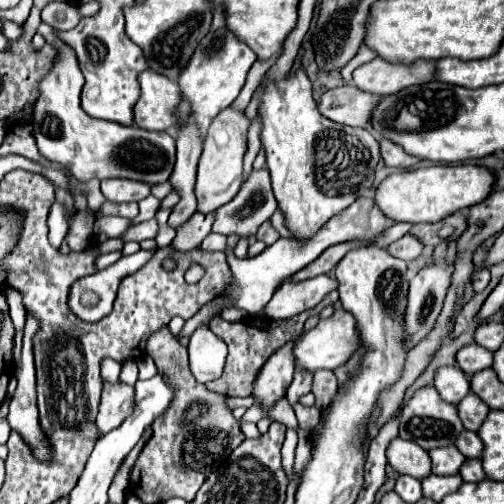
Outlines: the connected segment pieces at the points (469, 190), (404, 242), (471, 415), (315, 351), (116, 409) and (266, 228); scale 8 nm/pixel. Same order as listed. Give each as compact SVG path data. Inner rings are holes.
M429 166L417 170L403 170L387 176L377 188L375 202L381 212L395 222L437 222L487 200L487 196L493 192L493 184L495 176L483 166Z
M405 234L397 242L389 244L387 246L387 252L393 254L395 258L401 258L401 260L415 260L417 256L421 256L423 244L413 234Z
M473 394L465 396L465 400L461 400L457 404L457 414L459 414L459 418L461 418L461 422L463 422L463 426L467 430L475 430L477 432L481 428L483 420L487 418L487 412L489 412L489 406L485 402L481 402Z
M337 310L331 318L327 320L319 320L319 324L309 330L307 334L303 334L293 348L295 360L299 368L305 368L309 372L317 372L321 368L325 370L335 370L341 364L345 364L361 346L361 340L357 340L357 322L353 320L351 312L345 310Z
M103 382L103 394L101 394L101 406L97 416L97 428L101 434L111 432L117 428L127 416L133 412L133 400L135 400L135 388L123 382L111 384Z
M271 222L261 224L261 228L259 228L259 232L257 232L257 240L263 240L267 246L271 246L277 238L279 238L279 234L273 230Z

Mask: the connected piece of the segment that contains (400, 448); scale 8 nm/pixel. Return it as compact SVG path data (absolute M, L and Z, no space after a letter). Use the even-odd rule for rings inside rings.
M403 438L391 440L391 444L387 448L387 460L391 462L391 466L399 474L407 474L407 476L413 476L417 480L431 474L429 454L423 448L419 448L417 444L403 440Z

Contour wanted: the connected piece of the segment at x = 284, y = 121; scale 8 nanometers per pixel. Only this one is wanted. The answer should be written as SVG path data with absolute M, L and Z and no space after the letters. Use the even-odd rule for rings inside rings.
M297 70L295 74L287 74L281 82L267 84L263 90L259 114L263 116L261 130L261 146L267 152L267 168L271 172L273 194L279 204L279 210L285 216L285 226L295 240L311 240L315 232L335 214L349 208L365 190L373 186L375 166L381 158L379 142L363 128L351 128L325 118L311 96L311 82L305 70Z

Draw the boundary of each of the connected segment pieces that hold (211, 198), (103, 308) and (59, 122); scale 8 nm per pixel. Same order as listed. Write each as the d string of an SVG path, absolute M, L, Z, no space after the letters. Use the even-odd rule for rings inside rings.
M233 106L225 108L211 122L203 142L203 154L199 158L197 184L195 184L199 212L209 214L219 206L227 204L239 192L239 186L243 182L243 156L247 152L247 136L245 136L247 128L249 128L249 118L245 116L243 110L237 110Z
M139 250L131 256L121 256L101 272L77 280L70 289L71 310L85 322L97 322L107 316L113 310L113 300L116 299L121 280L137 272L151 256L153 250Z
M45 22L37 32L53 46L59 48L59 58L51 72L39 84L39 98L33 106L33 136L37 140L41 156L51 162L63 164L77 180L105 180L105 178L129 178L149 186L169 180L175 164L175 138L169 132L149 132L135 124L121 126L117 122L93 120L79 102L83 88L83 74L75 52L55 38L53 28ZM145 148L145 154L143 154Z

